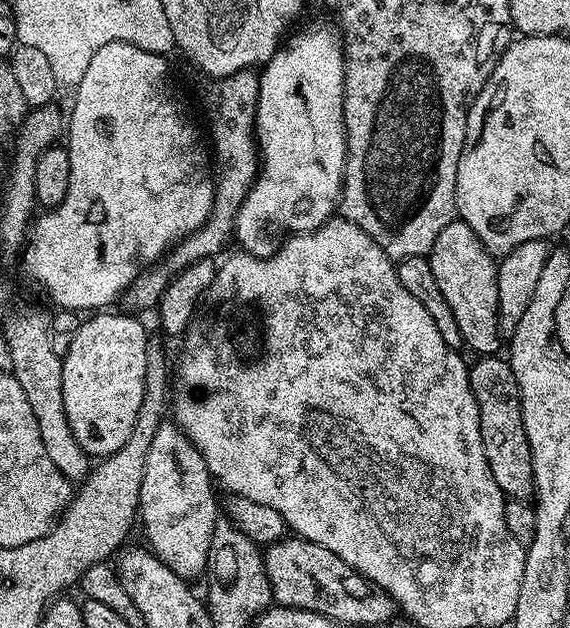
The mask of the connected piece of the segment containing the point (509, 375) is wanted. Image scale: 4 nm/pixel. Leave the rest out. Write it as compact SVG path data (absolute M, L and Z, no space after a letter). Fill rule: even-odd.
M499 354L486 355L475 360L468 369L470 389L474 393L474 401L478 401L478 413L482 425L482 449L486 449L486 461L490 465L490 473L494 473L494 481L498 481L498 489L508 499L533 498L534 469L530 457L530 445L526 441L526 425L522 425L522 405L518 381L514 377L514 369L507 358Z

